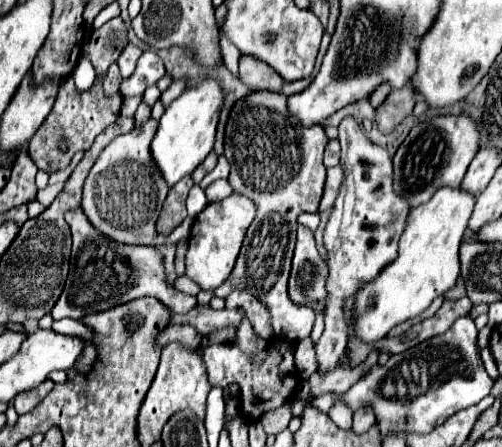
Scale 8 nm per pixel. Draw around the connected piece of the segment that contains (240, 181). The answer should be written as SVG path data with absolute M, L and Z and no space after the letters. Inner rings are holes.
M255 90L231 106L225 126L225 158L231 164L229 184L235 194L243 194L253 200L257 214L245 234L231 276L217 290L213 290L213 294L227 298L233 290L247 290L259 302L263 302L271 314L275 336L287 342L300 340L295 349L295 366L309 376L317 370L315 345L307 337L313 328L317 312L313 308L301 308L291 302L287 294L287 278L295 248L297 216L301 212L315 212L323 196L327 178L323 150L329 138L323 126L303 128L299 122L295 122L285 104L287 98L281 92ZM279 312L283 312L281 318Z

